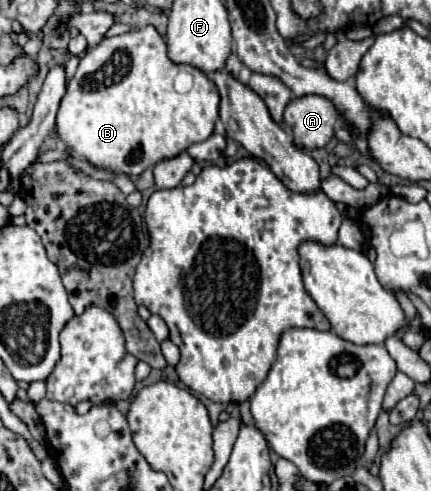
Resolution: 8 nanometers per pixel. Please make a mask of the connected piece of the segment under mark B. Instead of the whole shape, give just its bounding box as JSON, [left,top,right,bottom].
[56,25,220,175]

